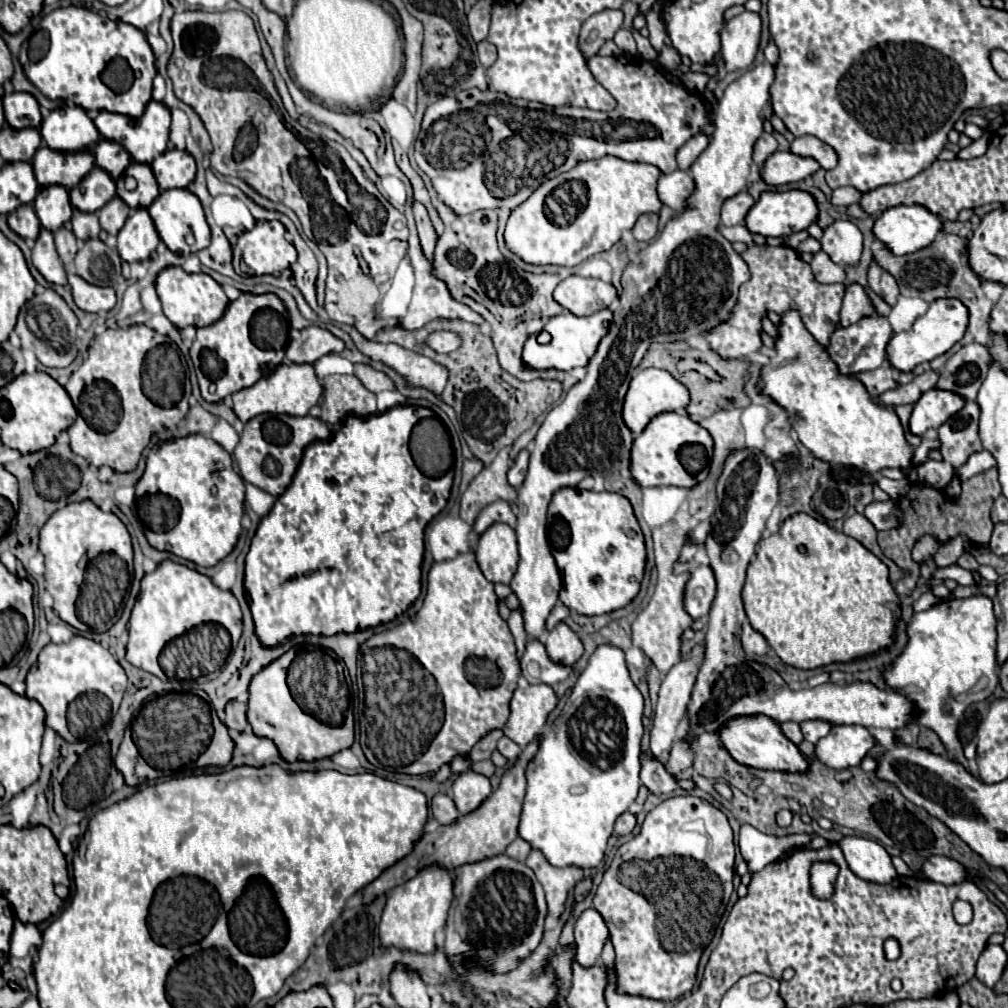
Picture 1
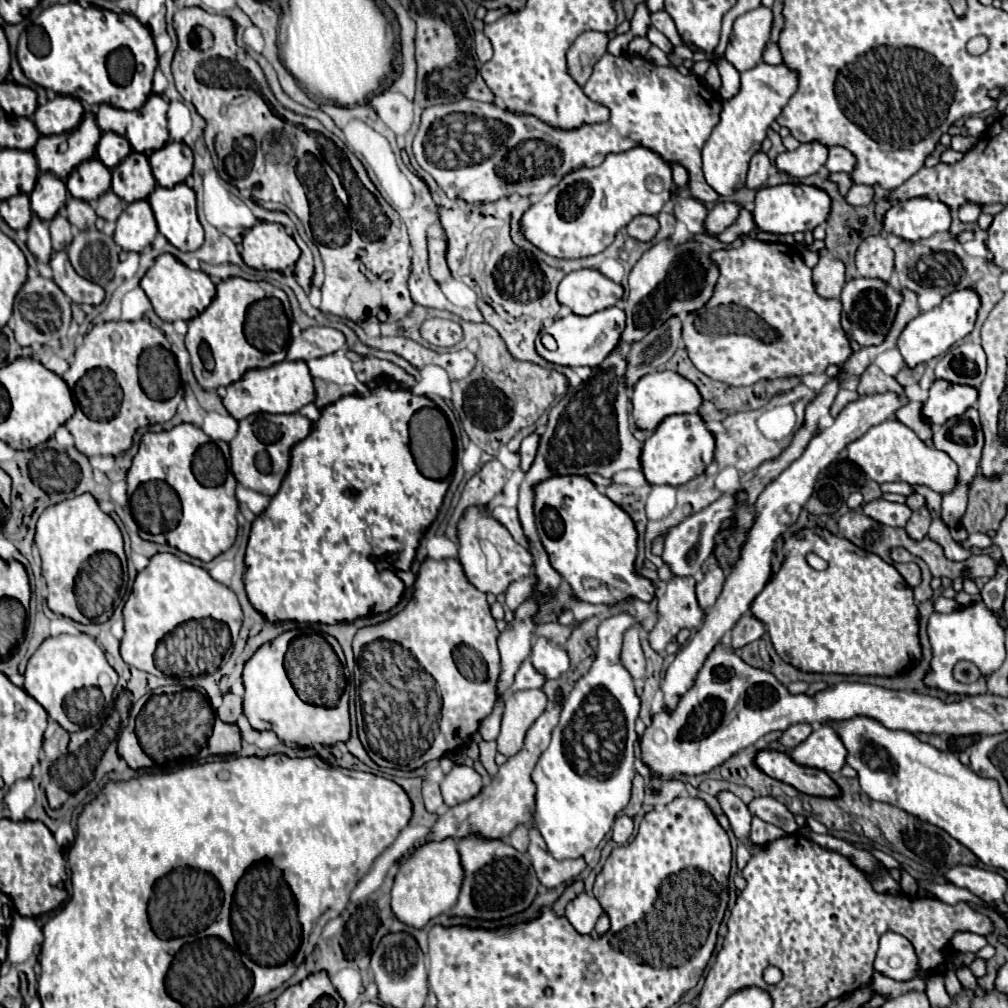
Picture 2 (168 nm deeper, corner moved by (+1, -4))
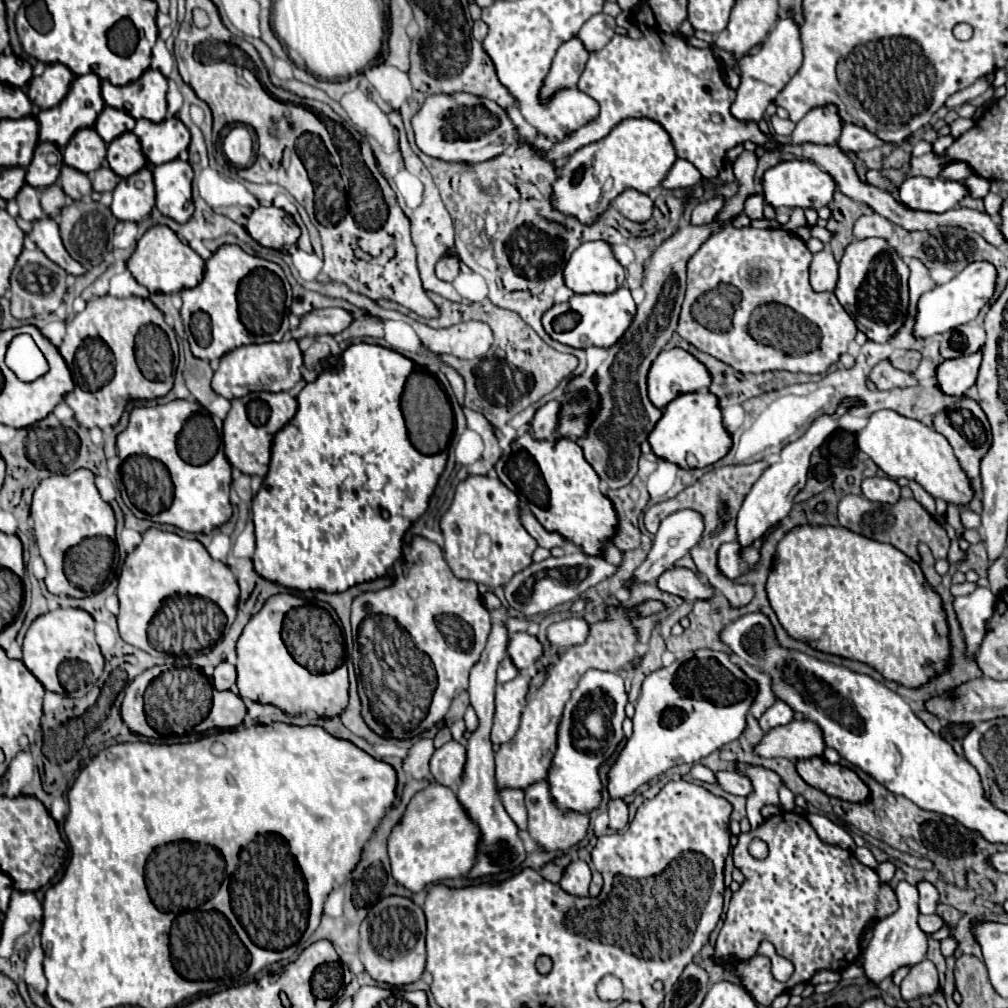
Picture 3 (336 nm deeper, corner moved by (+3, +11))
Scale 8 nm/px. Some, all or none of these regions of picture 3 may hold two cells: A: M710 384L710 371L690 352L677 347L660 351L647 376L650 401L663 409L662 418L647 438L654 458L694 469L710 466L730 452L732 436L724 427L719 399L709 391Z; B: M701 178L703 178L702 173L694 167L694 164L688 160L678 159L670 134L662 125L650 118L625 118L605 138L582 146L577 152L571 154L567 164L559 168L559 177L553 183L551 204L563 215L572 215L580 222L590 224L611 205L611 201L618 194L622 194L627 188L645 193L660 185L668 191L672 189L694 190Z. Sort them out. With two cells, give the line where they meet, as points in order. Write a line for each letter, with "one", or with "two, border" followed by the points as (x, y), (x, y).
A: two, border (708, 391), (704, 389), (681, 393), (662, 408)
B: two, border (677, 158), (665, 174), (661, 184)

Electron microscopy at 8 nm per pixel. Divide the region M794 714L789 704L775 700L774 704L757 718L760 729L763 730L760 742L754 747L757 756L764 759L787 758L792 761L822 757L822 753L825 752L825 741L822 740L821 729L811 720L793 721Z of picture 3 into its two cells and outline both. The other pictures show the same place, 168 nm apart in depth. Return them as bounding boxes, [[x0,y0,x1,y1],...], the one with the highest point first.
[[757,700,795,733],[754,720,825,761]]

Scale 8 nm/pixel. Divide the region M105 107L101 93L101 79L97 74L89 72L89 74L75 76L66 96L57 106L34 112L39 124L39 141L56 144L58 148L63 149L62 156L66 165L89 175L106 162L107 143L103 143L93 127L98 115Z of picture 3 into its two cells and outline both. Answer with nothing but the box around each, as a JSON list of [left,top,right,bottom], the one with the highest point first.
[[34,72,106,149],[63,127,107,173]]

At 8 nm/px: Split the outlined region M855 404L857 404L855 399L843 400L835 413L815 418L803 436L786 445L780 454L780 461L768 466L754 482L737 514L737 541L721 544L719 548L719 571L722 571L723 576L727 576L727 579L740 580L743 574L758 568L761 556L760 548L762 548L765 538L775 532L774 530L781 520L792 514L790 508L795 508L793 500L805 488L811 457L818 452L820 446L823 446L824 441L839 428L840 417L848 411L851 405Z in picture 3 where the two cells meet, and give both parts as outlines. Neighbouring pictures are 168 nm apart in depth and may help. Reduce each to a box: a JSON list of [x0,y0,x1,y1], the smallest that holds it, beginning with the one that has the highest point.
[[737,399,857,547],[718,525,777,580]]

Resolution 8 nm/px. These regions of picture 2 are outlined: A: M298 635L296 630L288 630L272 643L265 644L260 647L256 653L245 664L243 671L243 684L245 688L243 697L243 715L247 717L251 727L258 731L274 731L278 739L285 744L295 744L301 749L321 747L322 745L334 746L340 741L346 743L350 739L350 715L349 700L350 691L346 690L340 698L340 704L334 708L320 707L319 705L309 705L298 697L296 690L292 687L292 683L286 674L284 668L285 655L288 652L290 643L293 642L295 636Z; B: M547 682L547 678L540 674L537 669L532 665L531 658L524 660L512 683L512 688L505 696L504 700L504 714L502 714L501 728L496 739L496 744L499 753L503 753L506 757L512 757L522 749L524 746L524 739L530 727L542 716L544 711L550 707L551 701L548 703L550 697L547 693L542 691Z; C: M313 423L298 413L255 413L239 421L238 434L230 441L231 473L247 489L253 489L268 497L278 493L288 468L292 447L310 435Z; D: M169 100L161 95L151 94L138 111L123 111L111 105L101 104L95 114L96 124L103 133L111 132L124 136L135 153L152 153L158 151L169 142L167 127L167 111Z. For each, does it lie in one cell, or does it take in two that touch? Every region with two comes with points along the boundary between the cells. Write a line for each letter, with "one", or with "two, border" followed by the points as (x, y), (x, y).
A: one
B: two, border (541, 689), (529, 688), (510, 691)
C: one
D: one

